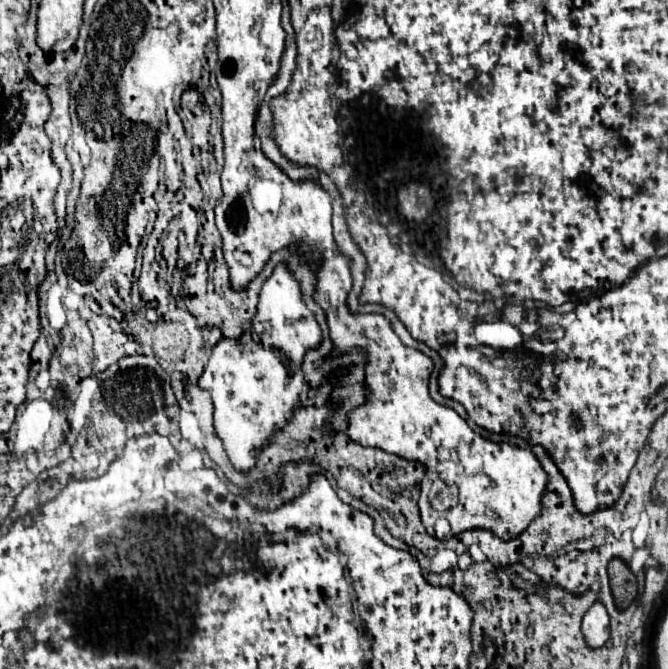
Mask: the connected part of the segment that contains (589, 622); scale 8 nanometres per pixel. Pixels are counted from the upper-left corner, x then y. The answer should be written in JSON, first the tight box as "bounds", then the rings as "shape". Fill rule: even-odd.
{"bounds":[581,603,609,649],"shape":[[[593,603],[589,611],[583,615],[581,633],[585,637],[585,643],[589,649],[599,649],[609,639],[609,615],[603,607],[603,603]]]}

